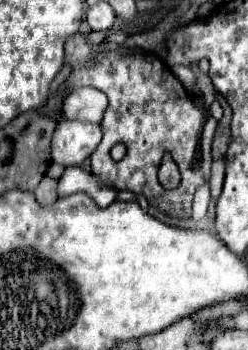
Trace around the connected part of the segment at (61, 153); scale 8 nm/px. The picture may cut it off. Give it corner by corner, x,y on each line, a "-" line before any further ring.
59,121
51,141
51,159
63,167
81,165
101,143
101,127
81,121

